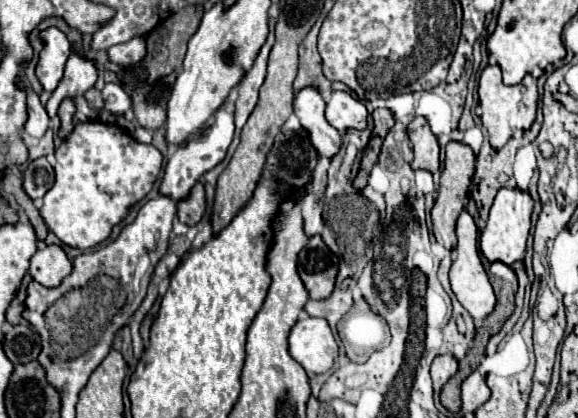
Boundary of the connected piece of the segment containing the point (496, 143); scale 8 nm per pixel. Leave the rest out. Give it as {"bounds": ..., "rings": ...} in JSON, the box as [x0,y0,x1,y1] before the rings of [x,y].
{"bounds":[478,66,538,148],"rings":[[[486,66],[480,74],[478,82],[479,106],[482,108],[482,124],[488,130],[490,136],[490,146],[492,148],[502,148],[514,130],[528,130],[536,118],[536,108],[538,108],[538,88],[536,80],[528,74],[524,80],[516,86],[506,86],[502,84],[500,78],[500,66]]]}

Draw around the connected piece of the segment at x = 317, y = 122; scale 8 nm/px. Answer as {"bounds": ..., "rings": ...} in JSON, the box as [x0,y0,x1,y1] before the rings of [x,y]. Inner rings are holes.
{"bounds":[294,86,342,158],"rings":[[[304,86],[296,92],[294,98],[294,114],[300,118],[302,126],[308,130],[312,144],[316,146],[320,156],[332,158],[342,144],[342,136],[336,128],[332,128],[324,116],[324,98],[318,86]]]}

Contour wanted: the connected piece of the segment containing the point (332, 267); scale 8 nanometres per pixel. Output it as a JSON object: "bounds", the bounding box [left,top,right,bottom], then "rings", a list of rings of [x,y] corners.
{"bounds":[298,236,338,300],"rings":[[[312,236],[298,254],[298,276],[312,300],[324,300],[332,294],[338,272],[338,256],[328,250],[320,236]]]}

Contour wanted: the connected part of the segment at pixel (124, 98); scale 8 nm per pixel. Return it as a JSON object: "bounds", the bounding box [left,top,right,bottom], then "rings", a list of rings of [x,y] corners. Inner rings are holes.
{"bounds":[102,84,132,116],"rings":[[[106,84],[102,90],[102,98],[104,98],[104,108],[116,116],[120,116],[132,108],[130,96],[122,90],[120,84]]]}

